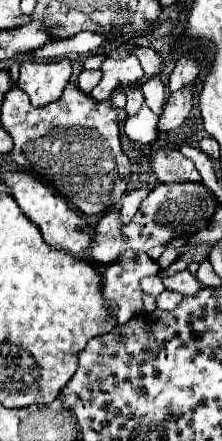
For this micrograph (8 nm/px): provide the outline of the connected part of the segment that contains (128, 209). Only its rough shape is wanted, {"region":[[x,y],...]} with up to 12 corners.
{"region":[[154,184],[128,192],[122,198],[120,214],[128,224],[136,214],[140,202],[146,198]]}

